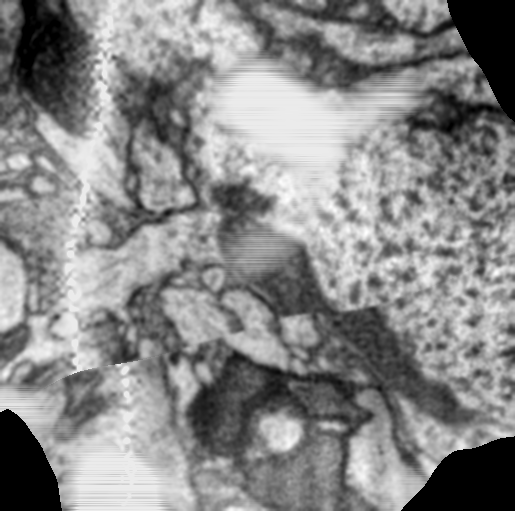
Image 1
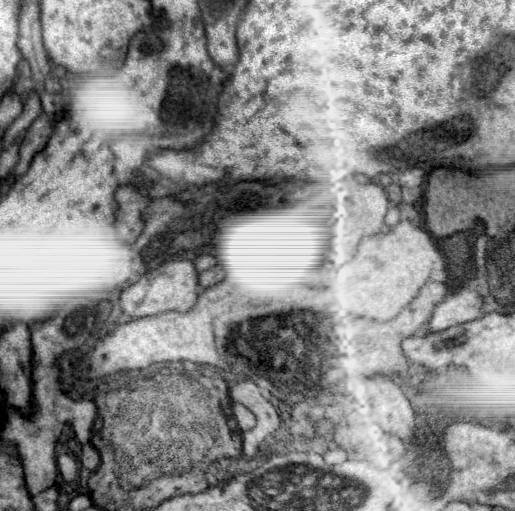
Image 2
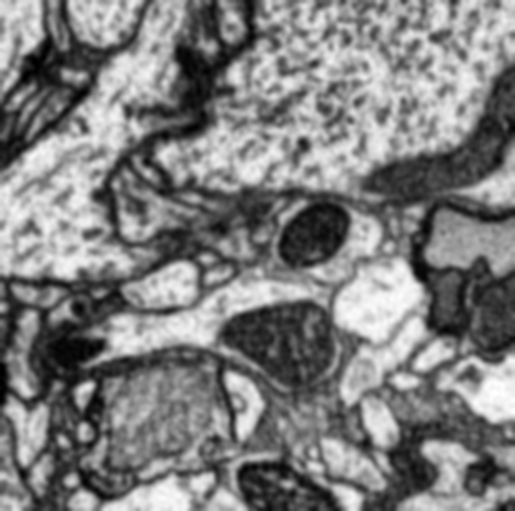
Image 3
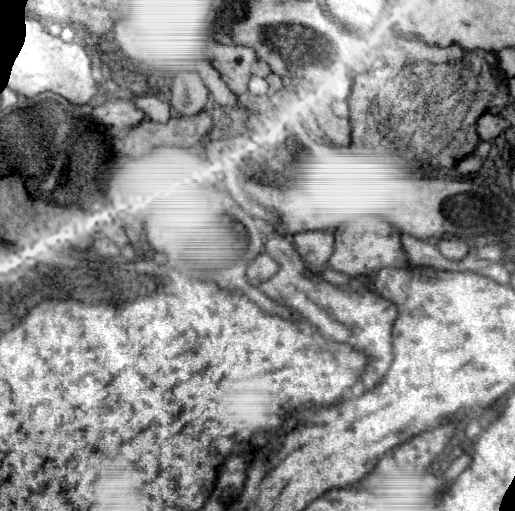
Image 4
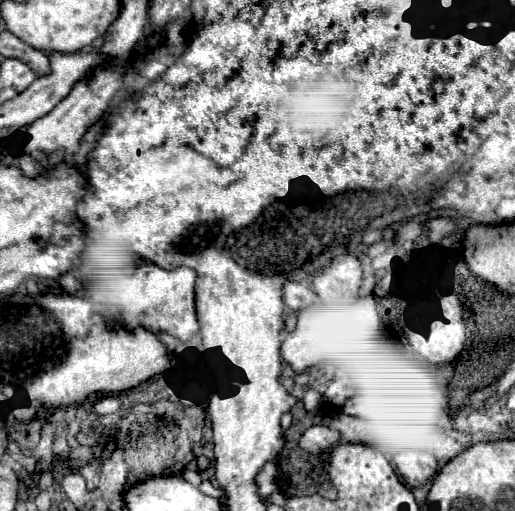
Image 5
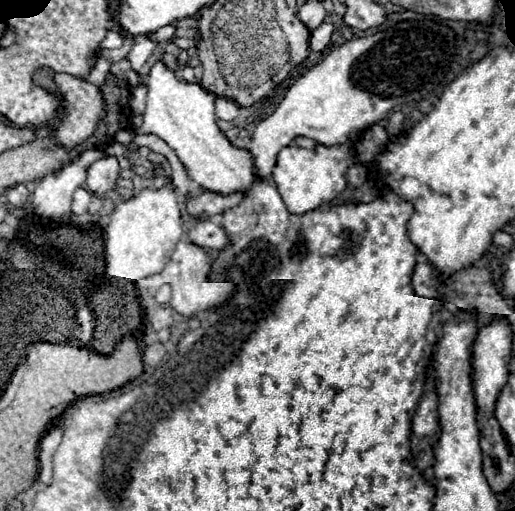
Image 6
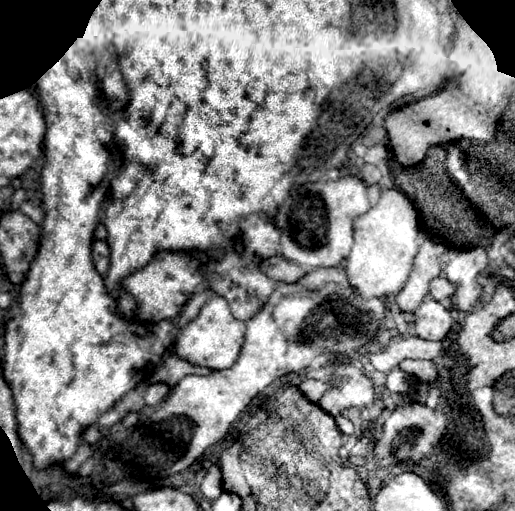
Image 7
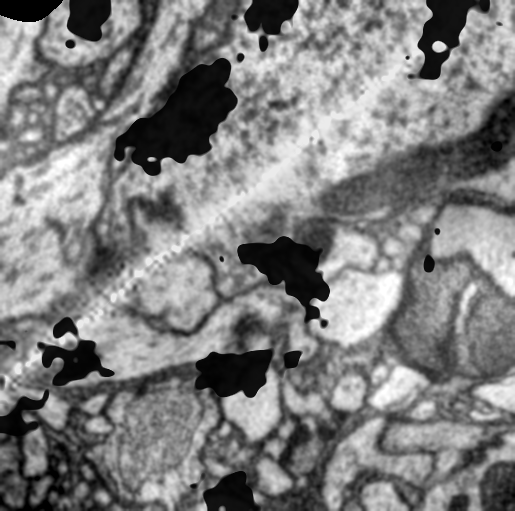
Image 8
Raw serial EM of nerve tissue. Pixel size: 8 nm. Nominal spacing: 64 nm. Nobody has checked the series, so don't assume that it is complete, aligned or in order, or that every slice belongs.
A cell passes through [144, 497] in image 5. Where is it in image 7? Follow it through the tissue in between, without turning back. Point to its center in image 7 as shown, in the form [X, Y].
[408, 510]

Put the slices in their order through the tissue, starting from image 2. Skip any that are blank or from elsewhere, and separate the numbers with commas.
2, 3, 4, 7, 8, 6, 1, 5

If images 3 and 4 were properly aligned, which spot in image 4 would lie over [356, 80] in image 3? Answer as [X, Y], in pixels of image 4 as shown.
[133, 397]

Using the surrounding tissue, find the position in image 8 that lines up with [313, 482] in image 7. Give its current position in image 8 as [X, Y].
[171, 448]

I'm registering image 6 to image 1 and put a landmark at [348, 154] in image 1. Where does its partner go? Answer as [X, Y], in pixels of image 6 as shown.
[375, 348]

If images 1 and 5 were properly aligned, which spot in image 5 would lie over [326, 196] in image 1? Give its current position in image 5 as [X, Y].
[238, 163]

